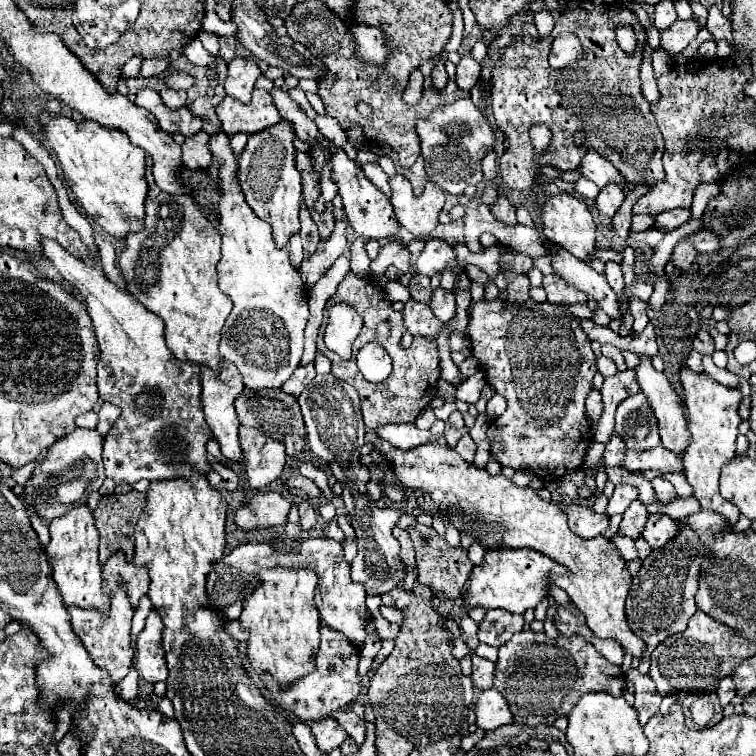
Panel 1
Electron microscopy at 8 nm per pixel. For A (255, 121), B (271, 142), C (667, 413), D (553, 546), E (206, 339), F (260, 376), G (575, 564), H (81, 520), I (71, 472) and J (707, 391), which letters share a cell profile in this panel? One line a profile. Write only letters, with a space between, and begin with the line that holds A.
A
B
C
D G
E
F
H
I
J

